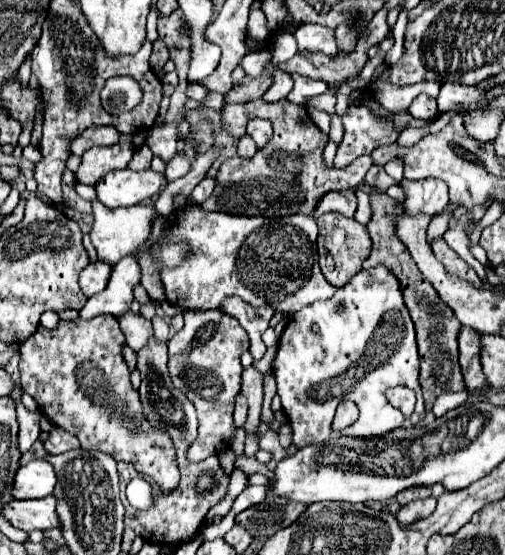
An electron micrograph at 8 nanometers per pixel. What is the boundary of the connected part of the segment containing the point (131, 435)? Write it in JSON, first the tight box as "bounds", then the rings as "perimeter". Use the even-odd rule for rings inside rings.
{"bounds":[18,314,180,494],"perimeter":[[[110,314],[92,320],[60,322],[54,330],[38,326],[18,348],[22,356],[22,390],[36,400],[40,412],[52,424],[72,432],[80,440],[82,450],[104,452],[116,462],[132,462],[140,474],[154,478],[160,490],[168,494],[180,482],[176,450],[170,434],[148,426],[142,414],[140,396],[130,384],[130,370],[122,356],[124,344],[118,320]],[[112,396],[124,404],[124,414],[116,414],[106,406]]]}

